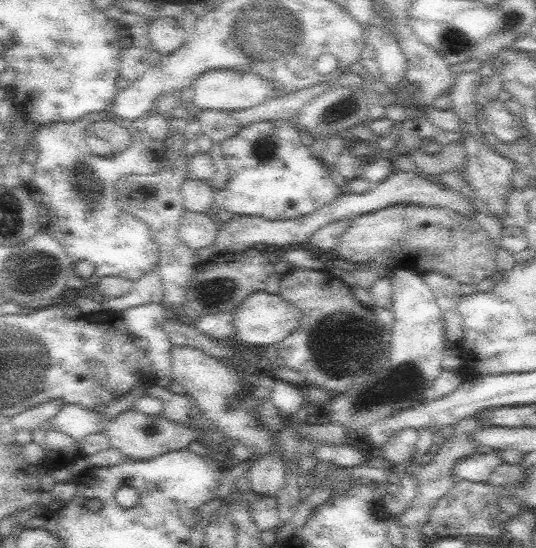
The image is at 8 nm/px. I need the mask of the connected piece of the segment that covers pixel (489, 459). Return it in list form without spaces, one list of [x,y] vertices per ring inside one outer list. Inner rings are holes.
[[[491,451],[491,453],[483,453],[477,455],[473,453],[471,457],[463,459],[457,467],[455,467],[455,483],[457,481],[471,481],[471,483],[479,483],[479,481],[489,481],[489,475],[493,469],[497,469],[505,459],[499,455],[499,451]]]

